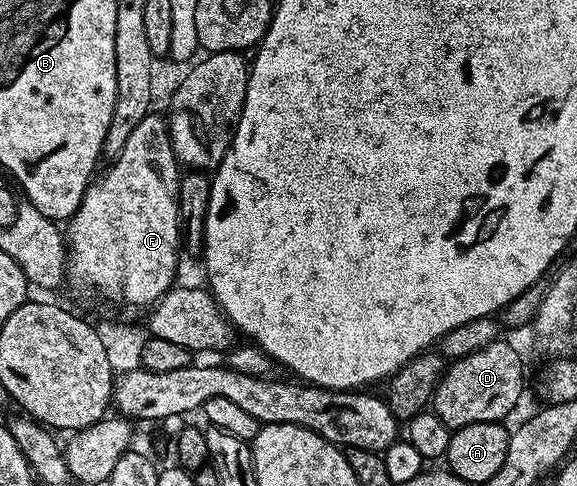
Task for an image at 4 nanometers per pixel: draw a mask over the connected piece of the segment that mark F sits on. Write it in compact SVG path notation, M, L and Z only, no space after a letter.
M151 113L132 129L132 134L128 137L128 142L124 144L124 149L120 149L118 155L113 156L110 168L106 172L99 174L91 182L90 187L84 193L82 204L78 206L78 212L69 219L69 229L65 232L65 240L68 244L68 258L66 260L66 274L69 282L74 282L76 286L83 287L86 291L95 291L102 299L111 299L114 303L127 303L130 307L149 308L167 290L175 286L174 274L178 271L178 251L180 255L180 240L178 238L178 180L180 178L180 164L174 155L174 150L170 144L170 129L165 118L162 119L157 113Z

